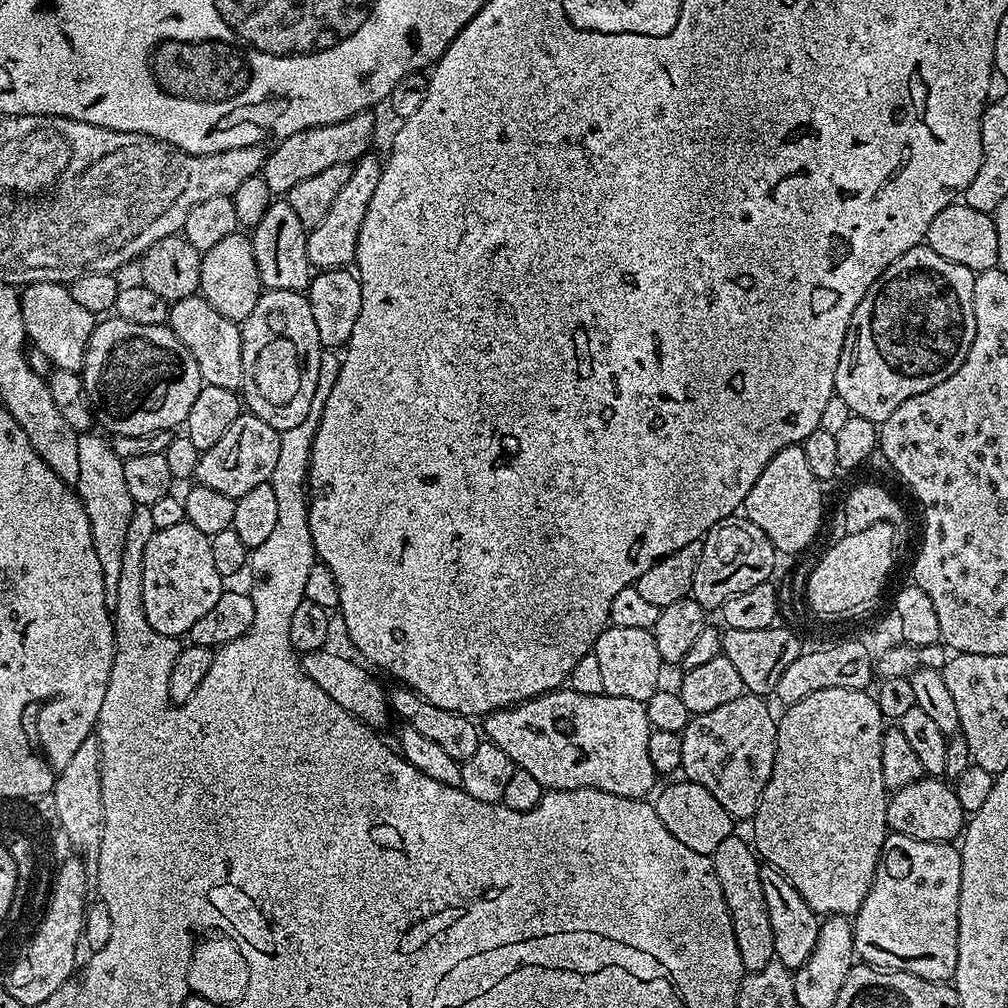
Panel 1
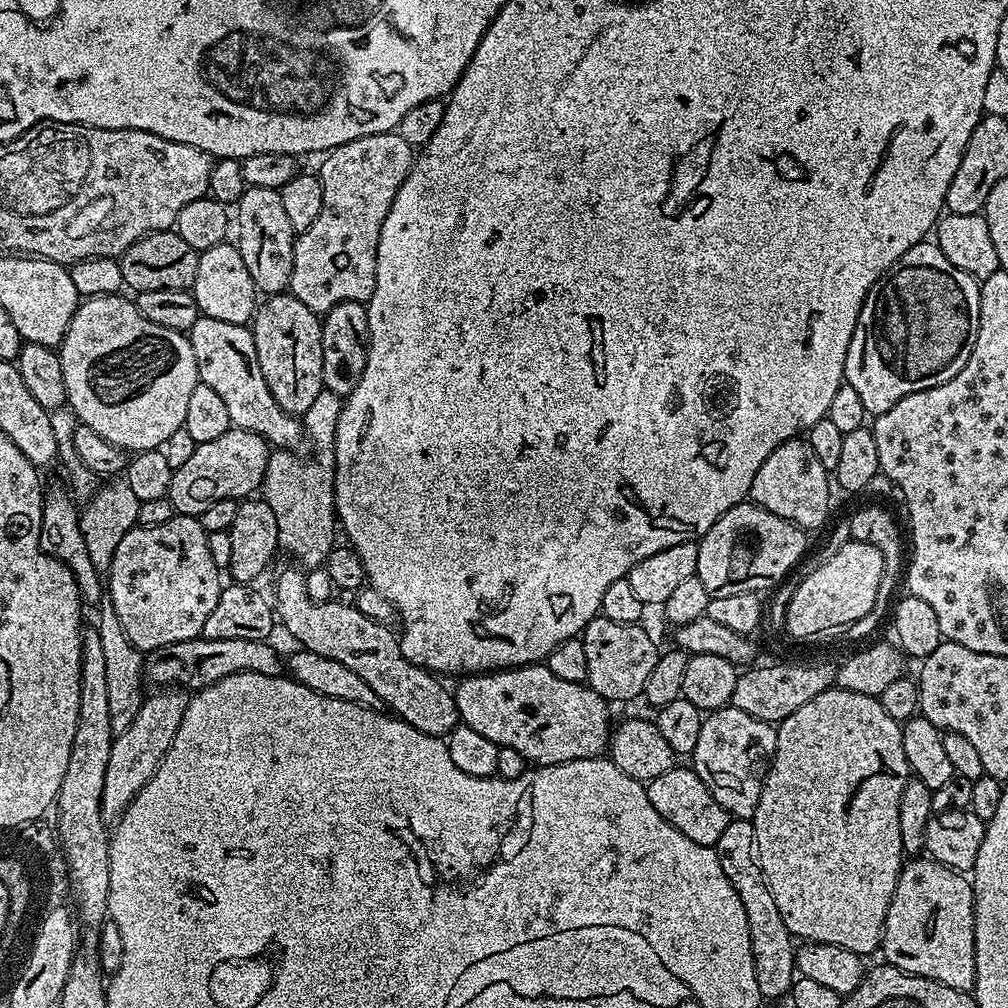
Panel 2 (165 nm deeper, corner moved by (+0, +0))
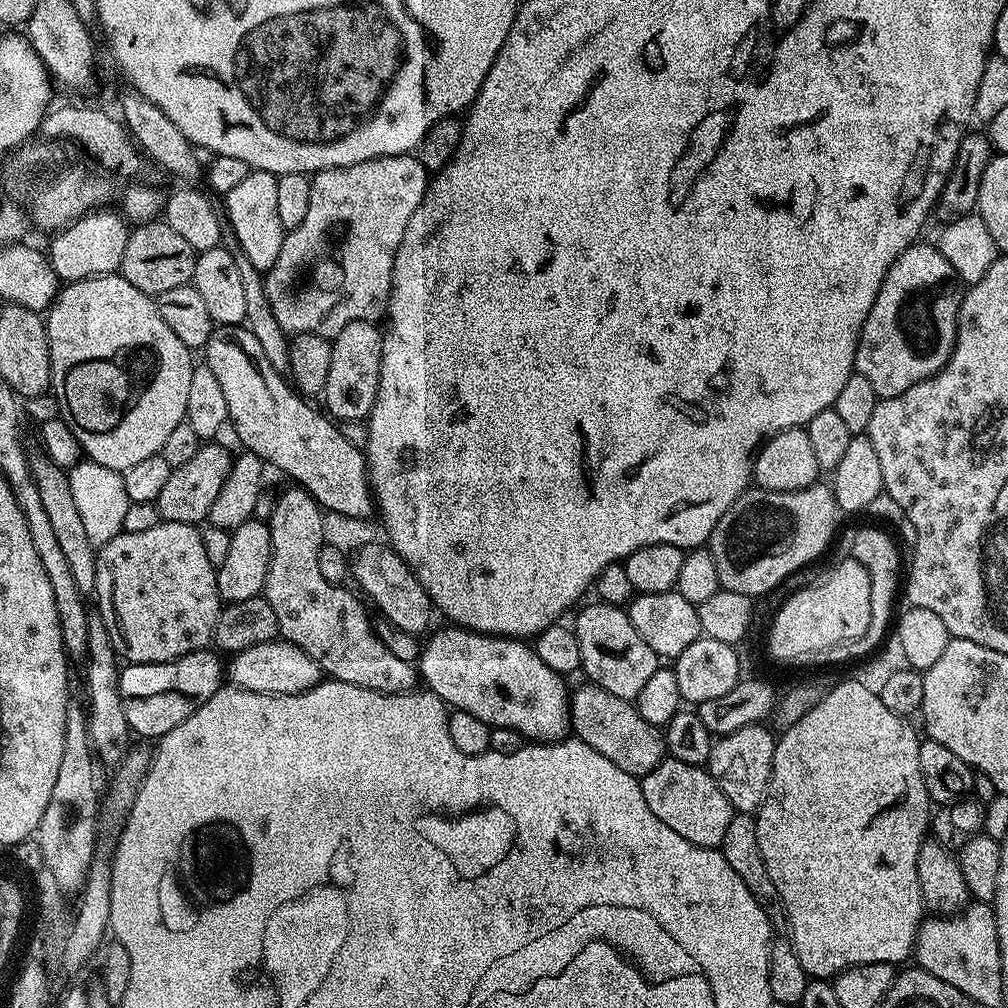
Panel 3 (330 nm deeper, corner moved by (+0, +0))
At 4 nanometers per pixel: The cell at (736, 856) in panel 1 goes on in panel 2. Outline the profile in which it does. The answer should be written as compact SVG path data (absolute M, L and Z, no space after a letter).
M729 819L726 830L722 830L722 838L718 838L714 847L722 874L726 874L726 878L730 878L730 886L738 890L738 898L742 898L742 907L746 910L746 922L750 922L750 950L754 954L754 974L760 995L765 1001L776 1000L779 996L787 997L798 976L797 945L790 930L786 930L786 922L782 922L782 914L778 914L778 905L770 895L760 865L756 863L752 821Z

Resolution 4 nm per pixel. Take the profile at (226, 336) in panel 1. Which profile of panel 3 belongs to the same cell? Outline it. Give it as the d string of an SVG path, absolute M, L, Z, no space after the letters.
M247 326L217 327L208 339L208 347L203 349L202 356L222 386L231 427L236 427L236 436L244 443L243 447L247 451L254 453L265 465L272 467L273 464L278 471L285 472L292 479L289 481L306 489L325 513L350 520L368 520L371 517L372 510L374 512L374 488L370 483L365 453L361 449L359 452L319 407L311 408L307 404L309 401L297 395L285 377L274 372L261 343Z

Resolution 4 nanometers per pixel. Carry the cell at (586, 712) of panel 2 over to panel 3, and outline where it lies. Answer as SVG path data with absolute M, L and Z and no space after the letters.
M447 626L441 632L433 631L423 641L418 659L418 676L428 683L427 691L443 700L449 709L474 714L482 718L489 728L518 730L528 742L555 742L570 728L570 688L565 677L558 675L542 658L535 647L520 638L488 636L485 632L473 632L470 628Z

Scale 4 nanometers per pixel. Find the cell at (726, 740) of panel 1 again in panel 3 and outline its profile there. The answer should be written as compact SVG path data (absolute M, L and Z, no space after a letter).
M763 723L751 724L742 730L731 732L728 736L719 737L713 743L712 753L706 765L707 772L716 779L722 794L726 794L733 809L740 814L755 813L764 800L765 794L768 793L777 737L764 727Z

